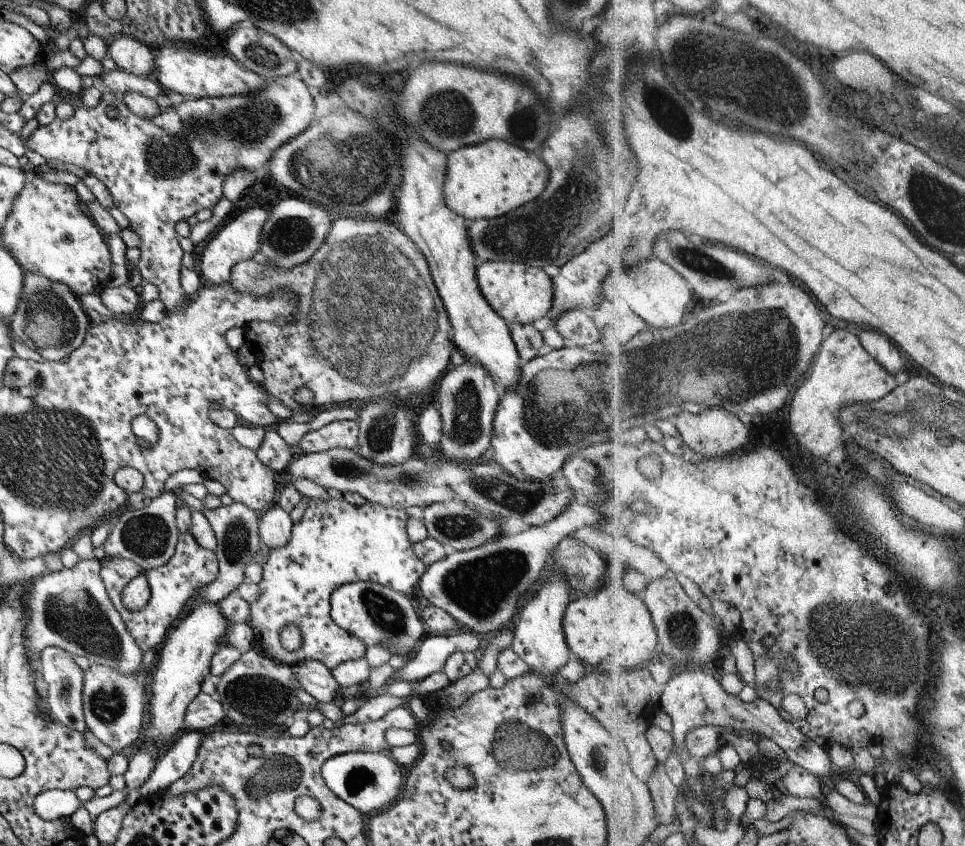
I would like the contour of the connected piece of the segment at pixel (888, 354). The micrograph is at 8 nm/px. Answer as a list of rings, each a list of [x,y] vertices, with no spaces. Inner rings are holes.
[[[863,330],[861,342],[863,342],[863,346],[867,346],[868,351],[871,350],[872,355],[875,354],[875,358],[879,358],[880,363],[883,362],[883,366],[887,366],[887,370],[891,370],[891,374],[897,374],[903,368],[901,350],[885,334],[873,332],[873,330]]]

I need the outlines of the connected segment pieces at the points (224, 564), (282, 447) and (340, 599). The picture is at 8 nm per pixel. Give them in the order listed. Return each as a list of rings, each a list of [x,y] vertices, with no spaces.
[[[240,502],[220,505],[215,509],[204,509],[202,513],[213,531],[216,547],[214,552],[218,562],[217,576],[198,592],[199,601],[218,603],[231,591],[243,583],[243,568],[252,562],[254,555],[259,552],[258,522],[260,514]]]
[[[275,427],[267,428],[264,441],[255,451],[259,462],[271,467],[276,473],[286,470],[290,460],[294,458],[295,449],[279,437]]]
[[[373,581],[340,584],[331,591],[328,603],[331,620],[340,629],[363,641],[366,648],[370,644],[379,643],[386,646],[392,654],[407,654],[410,658],[417,648],[419,636],[425,635],[425,626],[416,615],[409,598]]]

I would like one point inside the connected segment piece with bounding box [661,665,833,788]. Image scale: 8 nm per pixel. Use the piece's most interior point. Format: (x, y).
(693, 698)

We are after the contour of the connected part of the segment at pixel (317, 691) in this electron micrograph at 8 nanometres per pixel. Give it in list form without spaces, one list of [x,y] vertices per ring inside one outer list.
[[[303,659],[288,665],[299,687],[316,702],[329,702],[336,696],[337,684],[329,669],[316,660]]]

